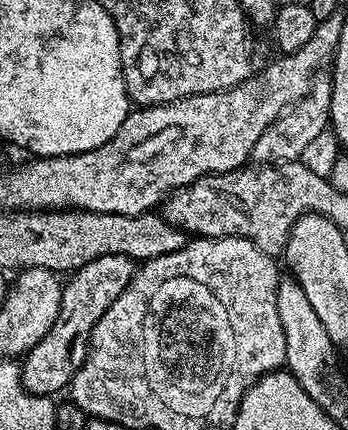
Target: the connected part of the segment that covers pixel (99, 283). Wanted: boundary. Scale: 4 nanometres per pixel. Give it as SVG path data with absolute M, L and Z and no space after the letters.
M105 254L105 258L97 258L89 262L89 266L81 266L76 272L70 273L63 286L61 310L57 314L57 322L33 346L21 360L23 374L23 389L34 396L54 397L68 387L75 376L75 370L80 368L87 357L87 347L91 341L93 328L101 322L101 314L121 298L121 290L129 286L135 277L136 261L121 254Z

